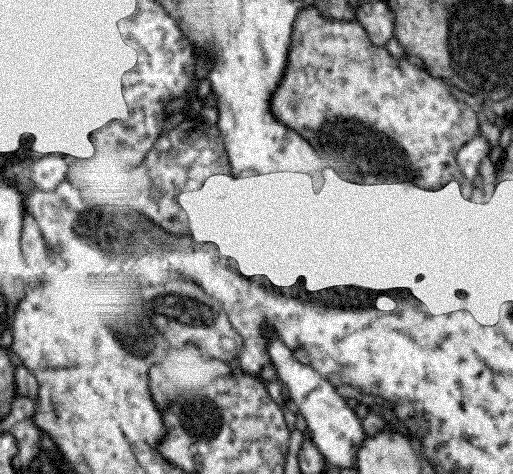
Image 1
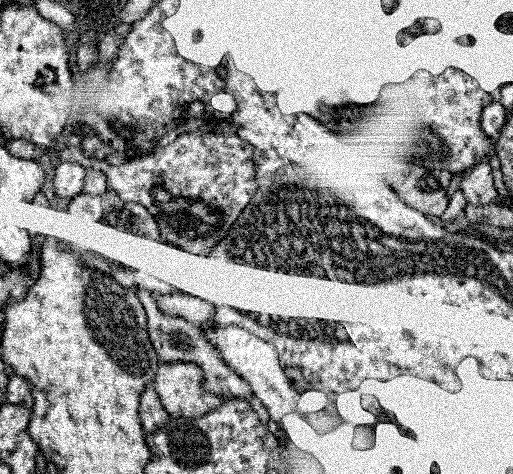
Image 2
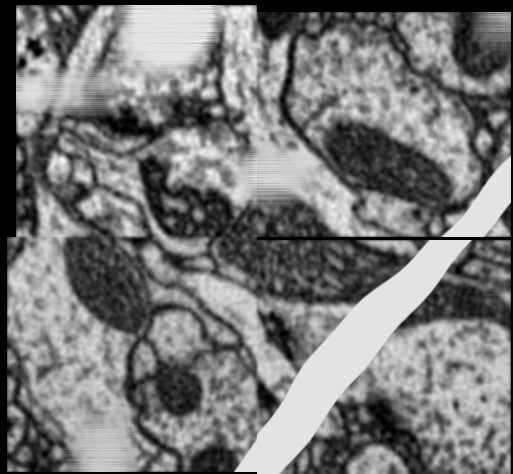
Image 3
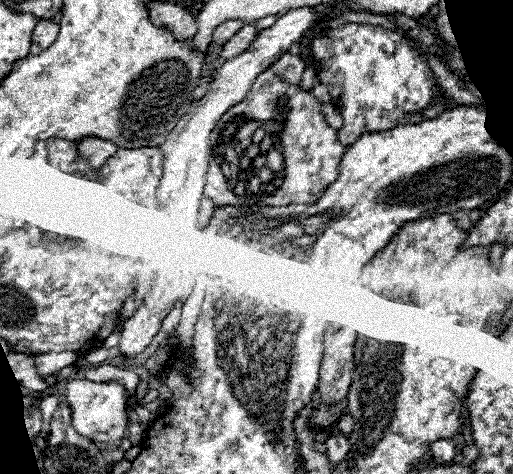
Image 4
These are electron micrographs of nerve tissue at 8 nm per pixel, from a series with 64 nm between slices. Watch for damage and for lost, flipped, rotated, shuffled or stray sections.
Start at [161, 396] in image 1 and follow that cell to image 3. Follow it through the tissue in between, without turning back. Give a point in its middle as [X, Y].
[144, 364]

